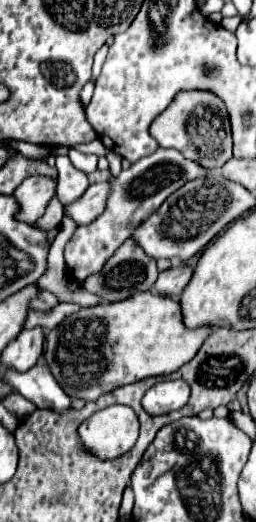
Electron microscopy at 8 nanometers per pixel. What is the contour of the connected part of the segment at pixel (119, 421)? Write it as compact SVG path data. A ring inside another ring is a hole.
M110 405L96 411L86 425L80 425L80 439L100 459L114 459L136 443L138 417L126 405Z

